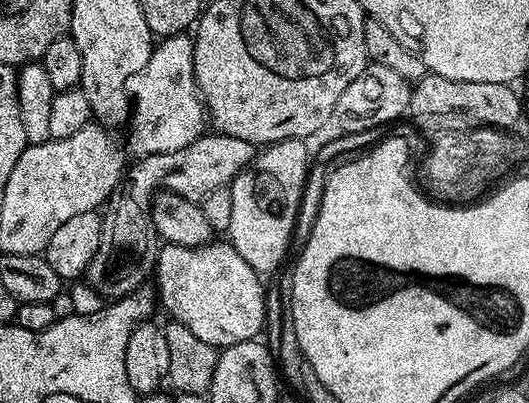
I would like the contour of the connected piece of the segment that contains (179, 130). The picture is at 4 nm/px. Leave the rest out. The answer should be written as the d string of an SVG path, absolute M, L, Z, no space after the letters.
M178 33L175 37L164 37L152 48L149 63L141 67L133 79L129 79L127 93L133 98L133 108L129 113L131 125L131 149L136 158L148 157L154 153L181 151L189 143L204 136L206 125L209 125L209 114L199 95L199 85L195 81L195 43L187 33Z

